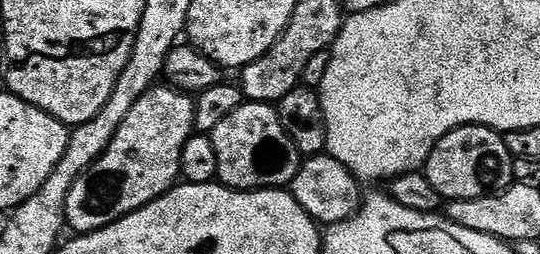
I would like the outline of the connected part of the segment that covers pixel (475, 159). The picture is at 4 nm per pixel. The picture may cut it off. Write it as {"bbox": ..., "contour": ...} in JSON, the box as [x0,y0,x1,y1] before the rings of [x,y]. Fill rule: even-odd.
{"bbox":[424,125,516,202],"contour":[[[462,125],[436,143],[428,155],[424,172],[428,183],[432,183],[447,202],[482,201],[493,189],[509,189],[516,177],[514,168],[516,162],[508,151],[503,134],[483,125]]]}

